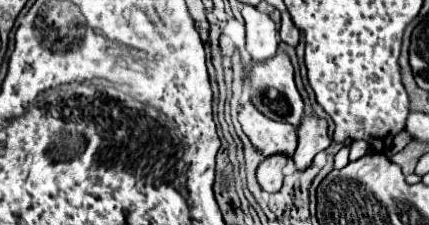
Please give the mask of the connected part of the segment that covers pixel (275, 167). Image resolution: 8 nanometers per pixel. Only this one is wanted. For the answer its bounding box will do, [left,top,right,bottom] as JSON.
[256,155,288,193]

